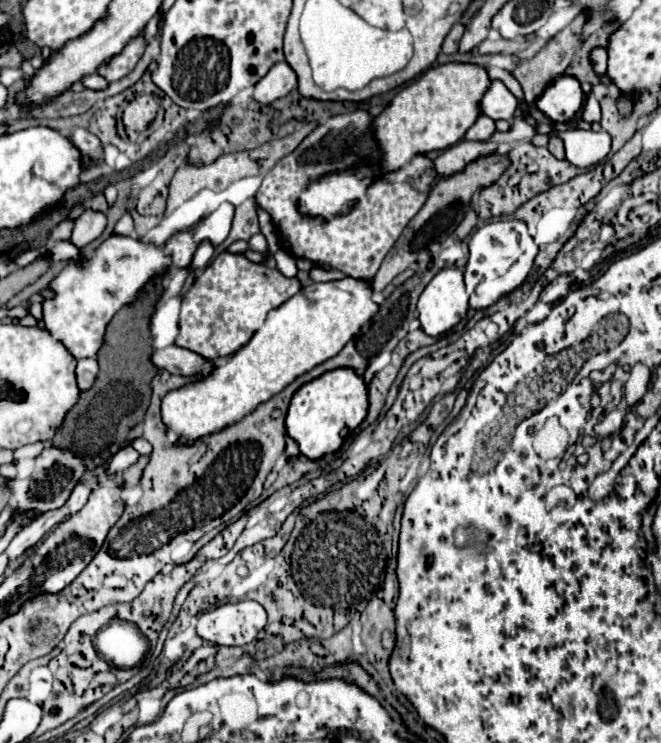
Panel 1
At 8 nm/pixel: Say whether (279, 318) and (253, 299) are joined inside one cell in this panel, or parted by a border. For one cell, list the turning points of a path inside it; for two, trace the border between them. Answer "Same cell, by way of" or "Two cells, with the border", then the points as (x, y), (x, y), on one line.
Two cells, with the border (234, 353), (250, 342), (250, 339), (259, 329), (261, 322), (268, 316), (268, 313), (277, 309), (282, 303), (296, 295), (303, 284)

